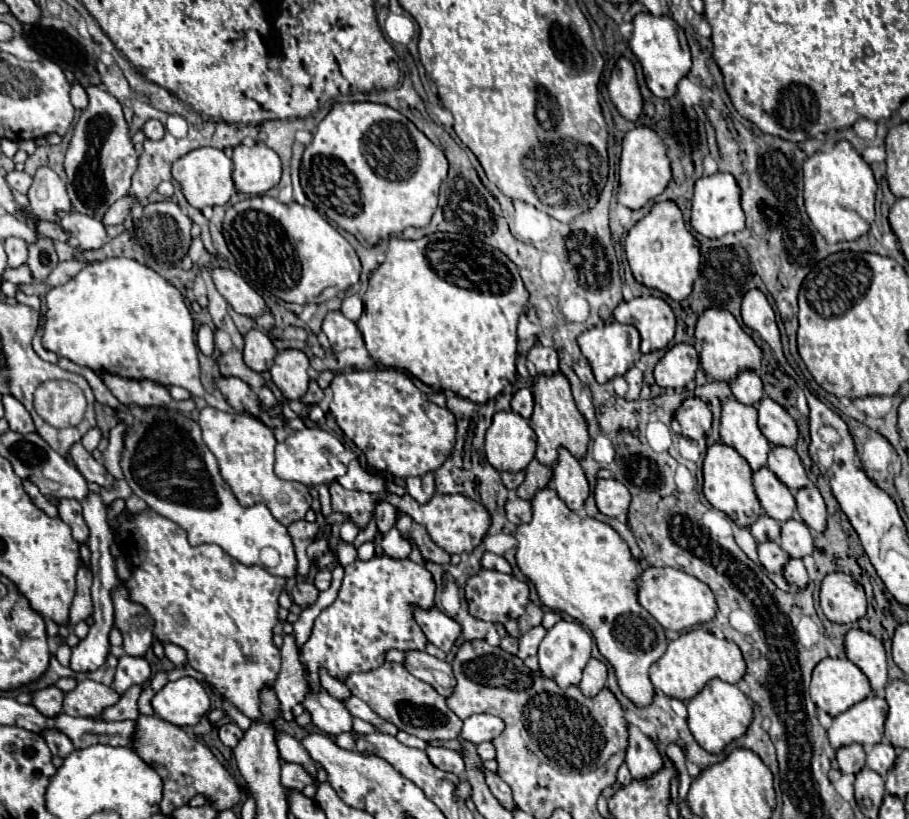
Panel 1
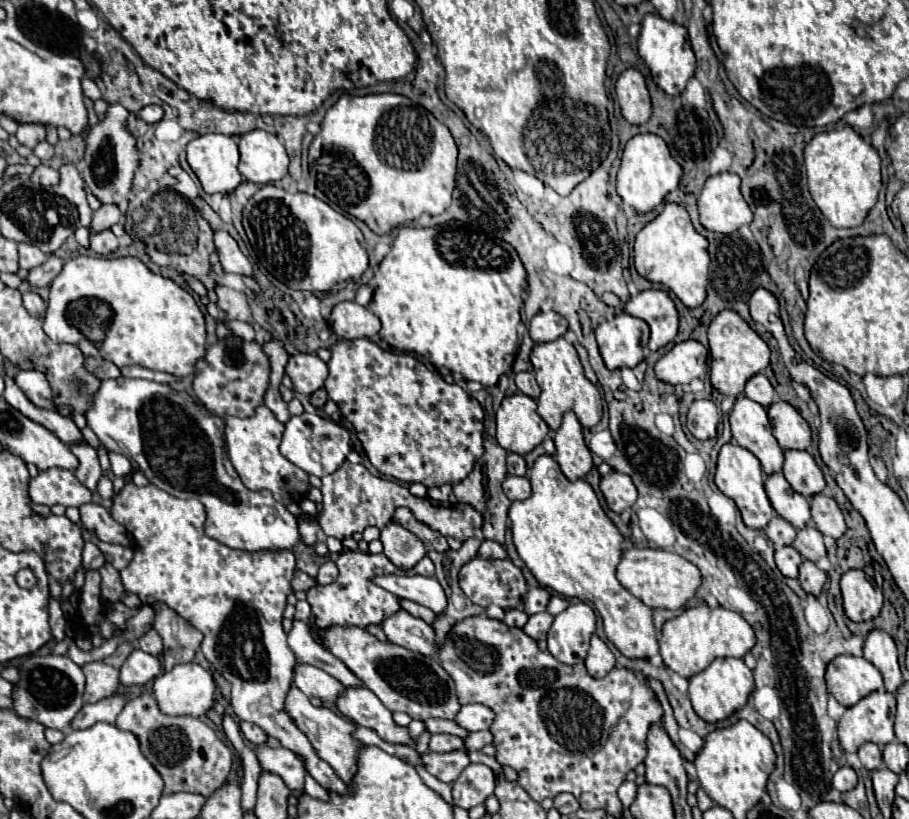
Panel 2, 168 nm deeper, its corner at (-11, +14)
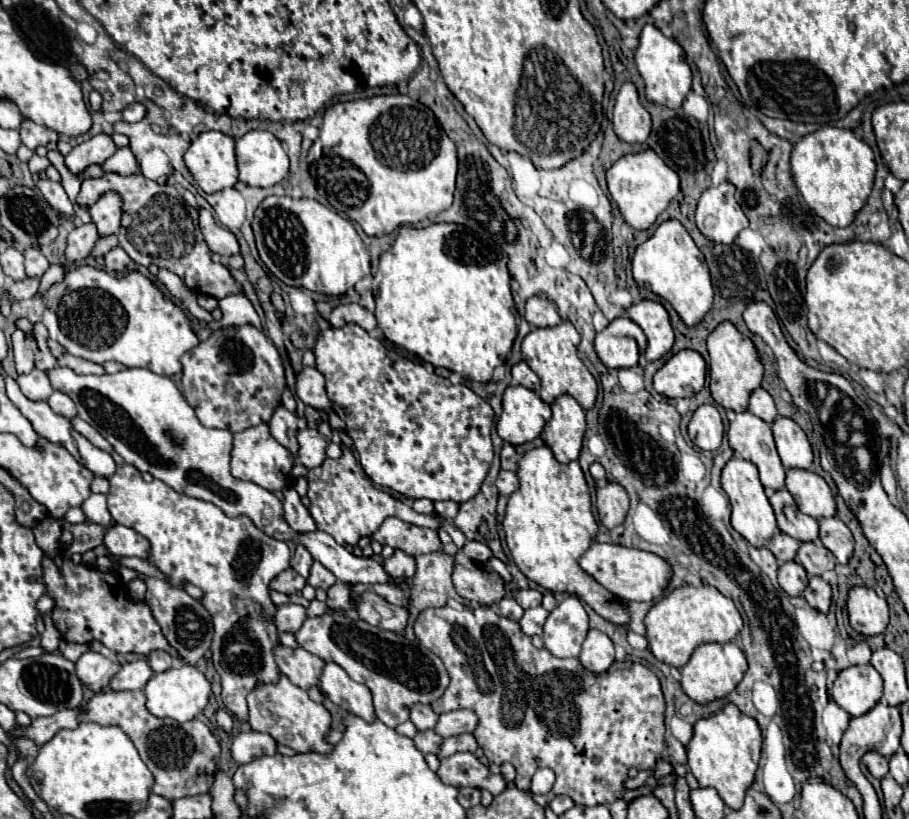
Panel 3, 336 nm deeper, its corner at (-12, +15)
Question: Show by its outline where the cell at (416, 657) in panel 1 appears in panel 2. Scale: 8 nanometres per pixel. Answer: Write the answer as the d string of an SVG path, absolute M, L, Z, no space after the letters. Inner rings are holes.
M400 610L398 614L390 616L384 622L382 630L386 632L390 642L394 642L406 650L412 650L412 652L438 660L438 644L434 638L434 628L430 624L426 624L424 620L414 618L408 612Z

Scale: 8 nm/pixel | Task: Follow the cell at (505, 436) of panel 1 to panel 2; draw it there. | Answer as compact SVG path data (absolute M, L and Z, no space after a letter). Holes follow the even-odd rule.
M512 394L502 400L496 414L496 440L514 454L526 456L548 436L550 428L536 410L536 400L524 394Z

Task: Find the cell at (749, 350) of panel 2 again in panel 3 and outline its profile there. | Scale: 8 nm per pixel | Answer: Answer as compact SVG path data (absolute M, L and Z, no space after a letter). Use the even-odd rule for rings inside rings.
M729 321L717 325L717 329L707 337L707 351L709 351L709 389L711 397L717 405L731 409L735 413L743 413L749 403L749 395L761 385L763 377L763 363L759 361L757 349L753 343L743 337L735 325Z

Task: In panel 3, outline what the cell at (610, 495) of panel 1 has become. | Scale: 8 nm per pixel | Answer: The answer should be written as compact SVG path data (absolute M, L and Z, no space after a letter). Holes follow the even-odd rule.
M607 483L605 487L597 489L595 505L597 505L599 521L611 531L623 523L629 511L629 497L619 483Z

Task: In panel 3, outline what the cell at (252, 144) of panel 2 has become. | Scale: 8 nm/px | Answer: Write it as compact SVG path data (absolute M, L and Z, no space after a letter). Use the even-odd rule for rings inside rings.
M255 129L237 139L239 181L251 187L273 187L289 173L289 157L269 131Z

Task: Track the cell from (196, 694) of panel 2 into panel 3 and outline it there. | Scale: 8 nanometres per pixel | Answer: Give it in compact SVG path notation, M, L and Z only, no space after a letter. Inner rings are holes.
M181 665L173 667L165 673L155 673L145 685L147 709L151 715L159 719L175 719L175 721L191 721L197 713L201 713L209 701L211 683L205 673L195 665Z

